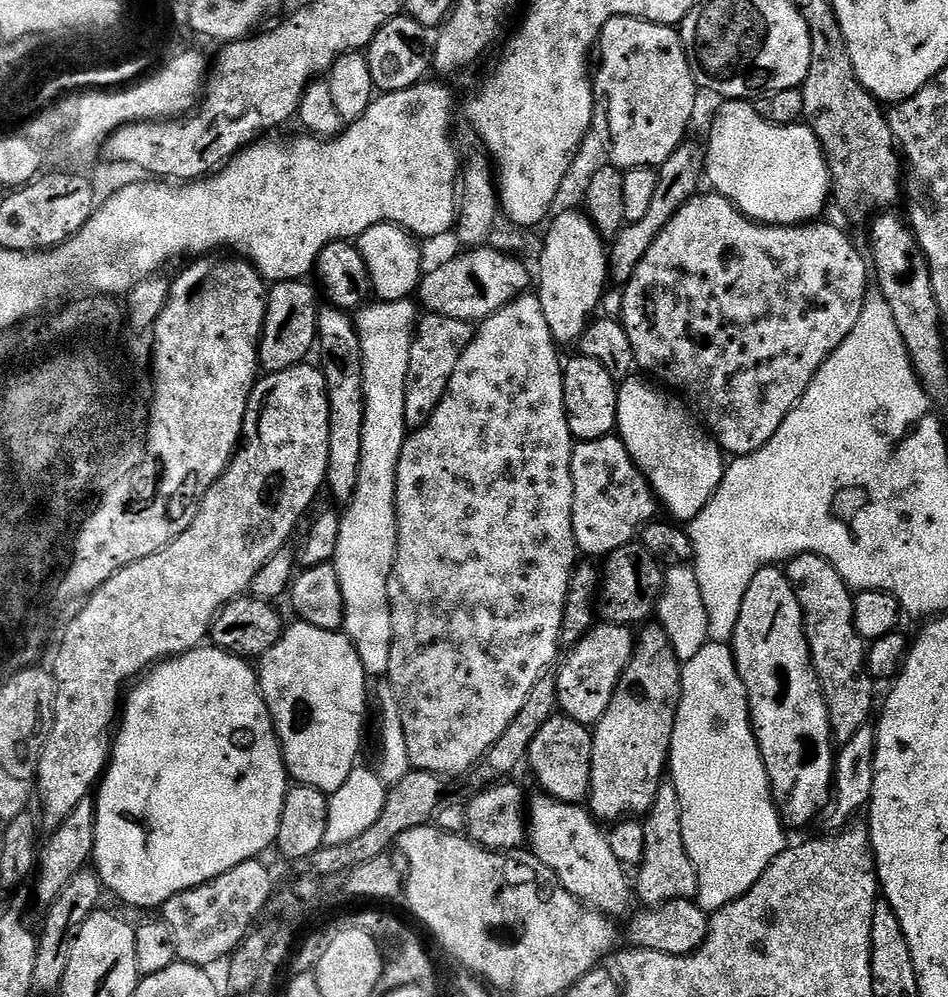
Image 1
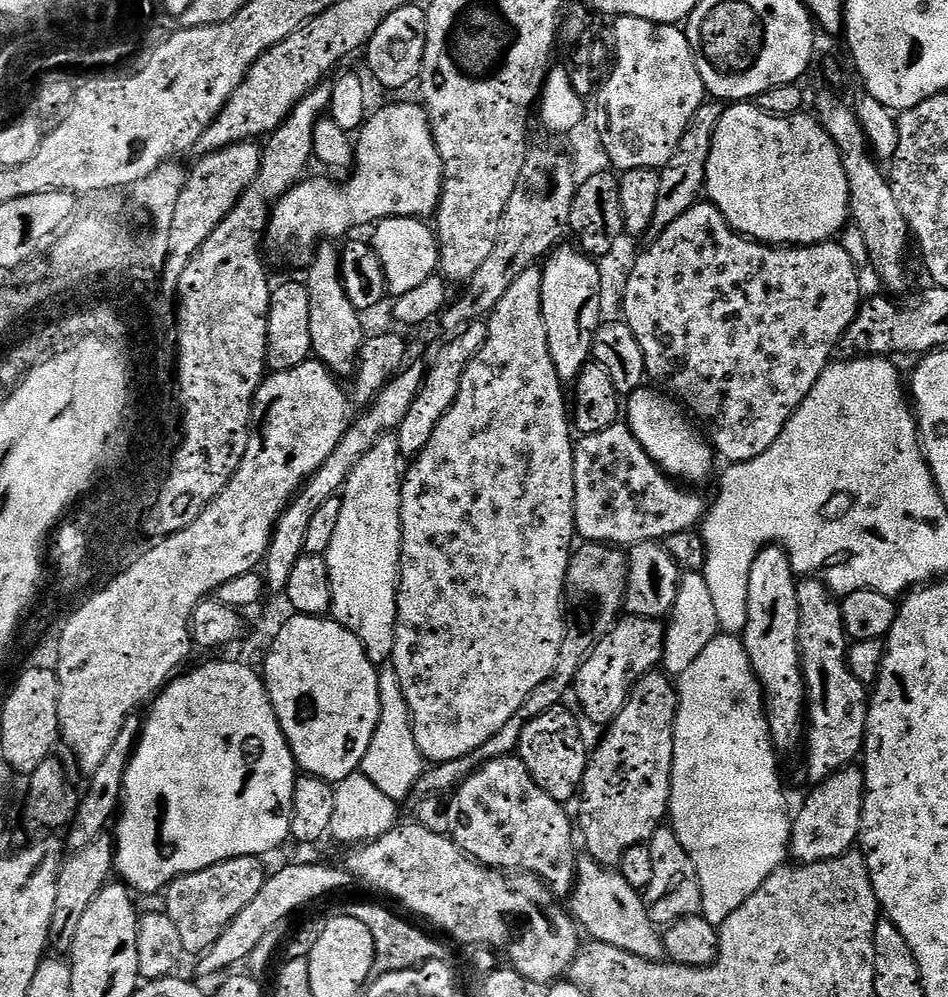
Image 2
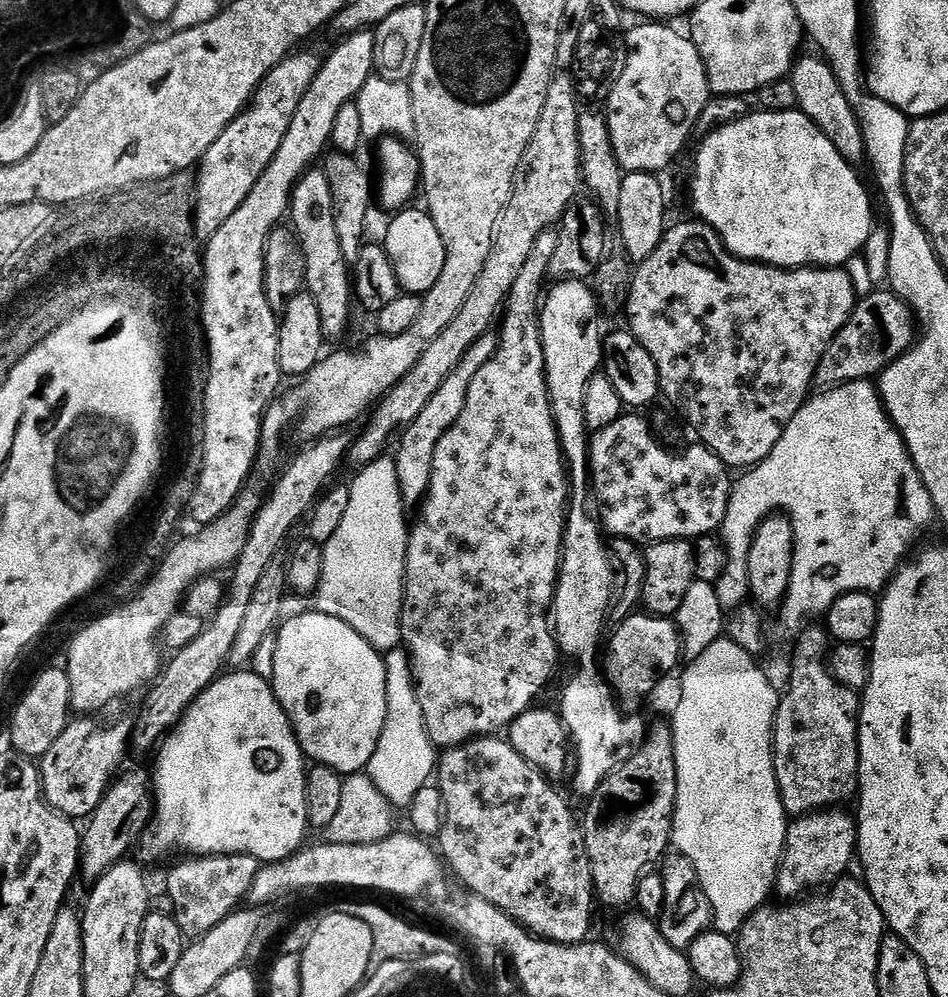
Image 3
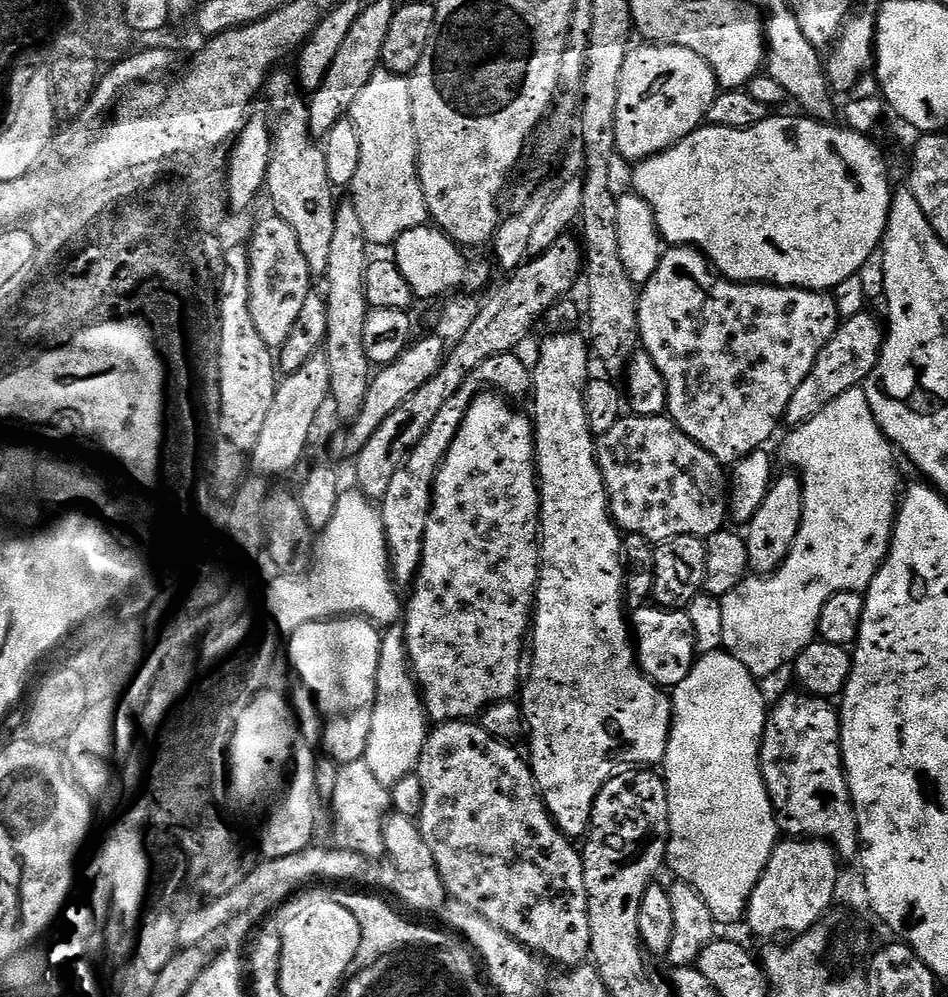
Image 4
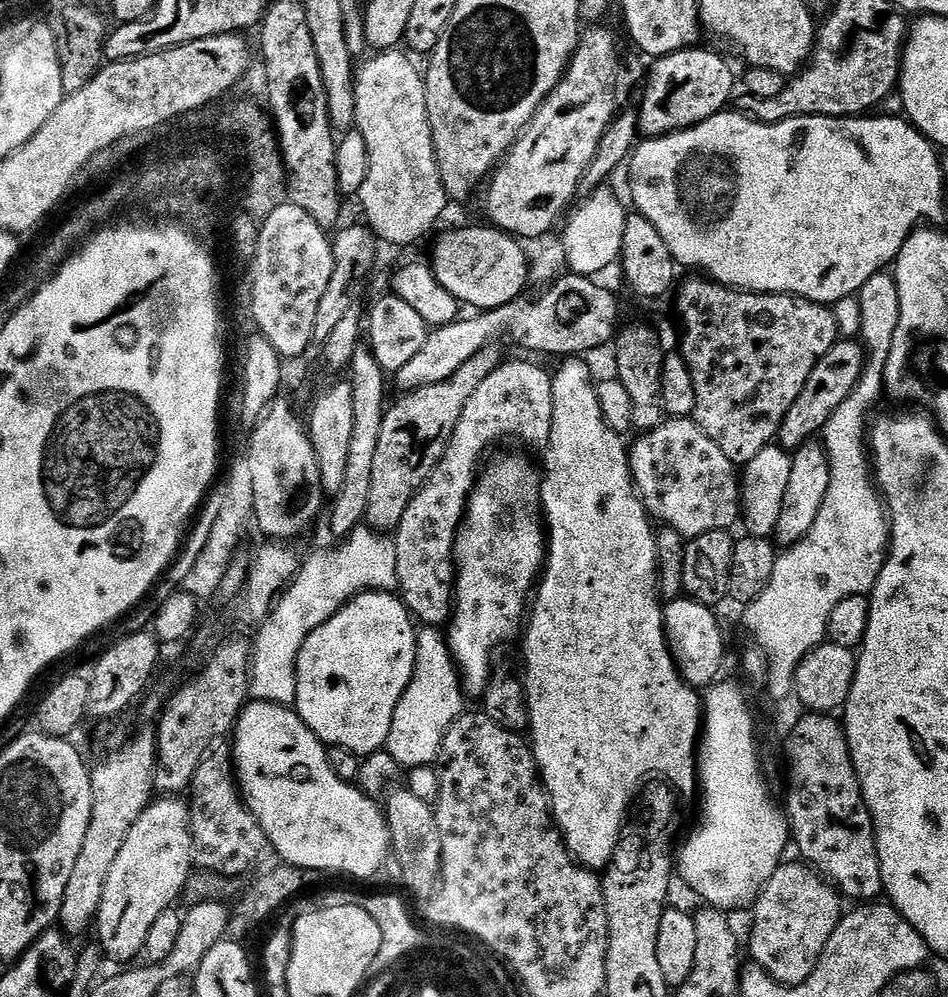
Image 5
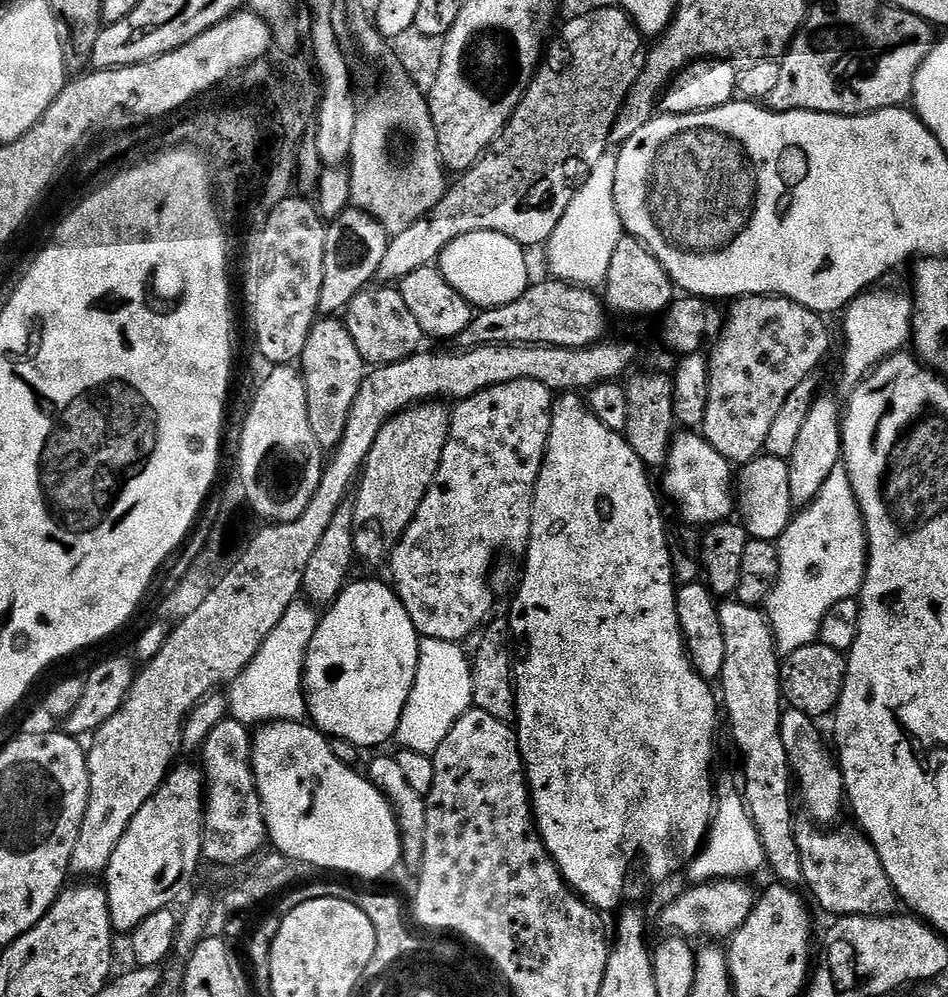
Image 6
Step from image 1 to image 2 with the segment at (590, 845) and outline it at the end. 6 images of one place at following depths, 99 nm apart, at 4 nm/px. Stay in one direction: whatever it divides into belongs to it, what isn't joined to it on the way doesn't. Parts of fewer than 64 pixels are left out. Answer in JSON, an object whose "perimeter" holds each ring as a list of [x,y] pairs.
{"perimeter":[[[587,854],[581,855],[576,862],[576,883],[570,893],[571,900],[571,915],[585,933],[588,931],[592,935],[595,943],[626,950],[626,954],[634,954],[638,958],[657,962],[665,959],[661,929],[653,924],[641,889],[630,886],[630,882],[626,882],[618,870],[593,860]]]}

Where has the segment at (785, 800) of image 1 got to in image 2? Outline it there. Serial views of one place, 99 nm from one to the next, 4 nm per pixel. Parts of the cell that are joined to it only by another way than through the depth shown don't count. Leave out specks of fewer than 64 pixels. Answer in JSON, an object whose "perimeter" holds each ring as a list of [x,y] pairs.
{"perimeter":[[[779,546],[764,548],[754,558],[750,569],[746,624],[742,633],[744,649],[752,663],[756,681],[764,692],[764,706],[768,713],[768,729],[773,745],[781,753],[801,747],[806,736],[806,689],[804,671],[800,668],[800,607],[798,606],[798,577],[792,570],[792,557]]]}

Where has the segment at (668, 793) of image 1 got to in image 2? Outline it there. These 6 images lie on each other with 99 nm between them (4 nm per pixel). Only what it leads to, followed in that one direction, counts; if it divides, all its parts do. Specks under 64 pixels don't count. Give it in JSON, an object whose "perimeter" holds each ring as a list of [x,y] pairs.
{"perimeter":[[[671,826],[657,827],[647,845],[654,865],[654,875],[650,878],[650,886],[643,889],[642,895],[653,924],[671,926],[688,916],[701,915],[702,886],[698,882],[698,870],[694,870],[690,854],[682,850],[682,842],[678,842]]]}

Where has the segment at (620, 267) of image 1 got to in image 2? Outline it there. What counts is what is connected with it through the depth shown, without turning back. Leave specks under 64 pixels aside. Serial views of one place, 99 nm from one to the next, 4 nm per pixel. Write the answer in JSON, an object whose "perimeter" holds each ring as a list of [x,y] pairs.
{"perimeter":[[[706,102],[697,110],[694,118],[690,118],[690,126],[686,126],[686,134],[682,142],[678,142],[678,150],[674,150],[670,162],[666,162],[666,166],[660,172],[658,210],[654,210],[654,222],[651,226],[653,233],[665,232],[671,224],[678,222],[678,218],[682,218],[682,214],[686,214],[686,210],[690,210],[701,199],[705,191],[706,162],[723,113],[724,108],[719,103]]]}

